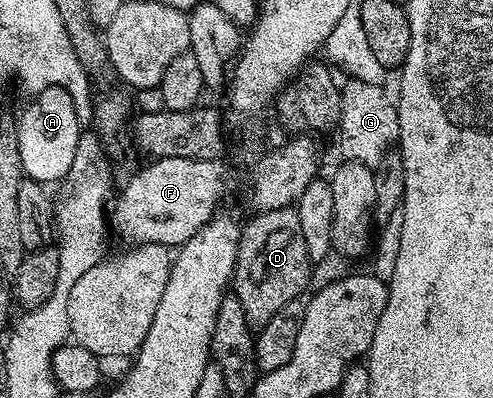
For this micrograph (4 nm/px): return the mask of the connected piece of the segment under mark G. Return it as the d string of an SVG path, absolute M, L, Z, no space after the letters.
M347 79L341 85L341 118L338 125L338 144L342 154L343 161L361 163L366 167L373 169L382 162L384 154L389 150L398 138L399 134L399 116L395 101L384 92L382 86L367 84L366 82Z

